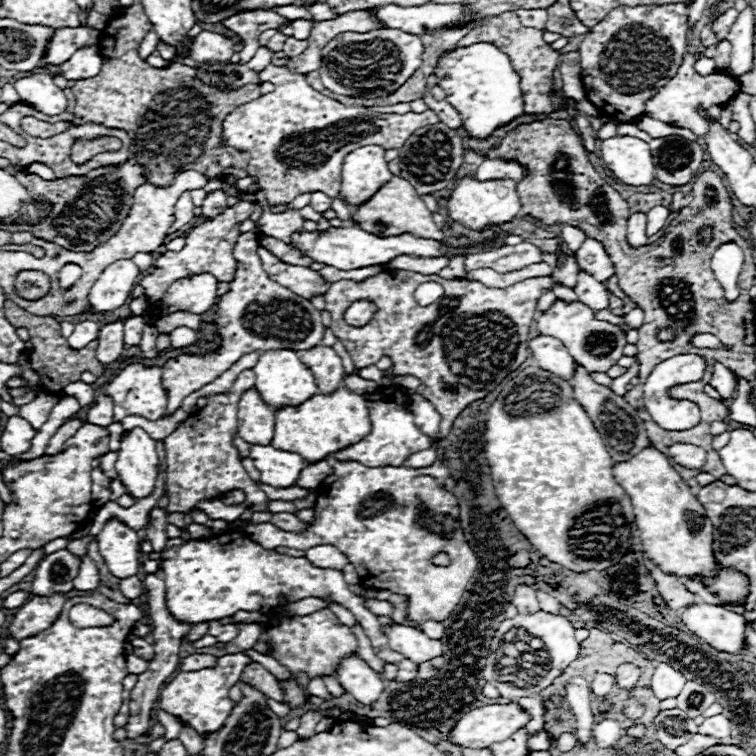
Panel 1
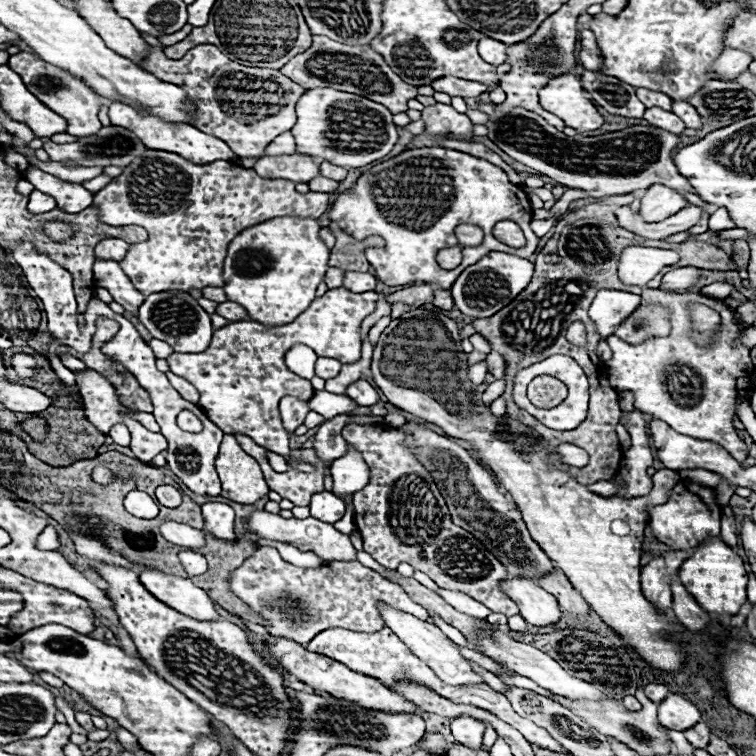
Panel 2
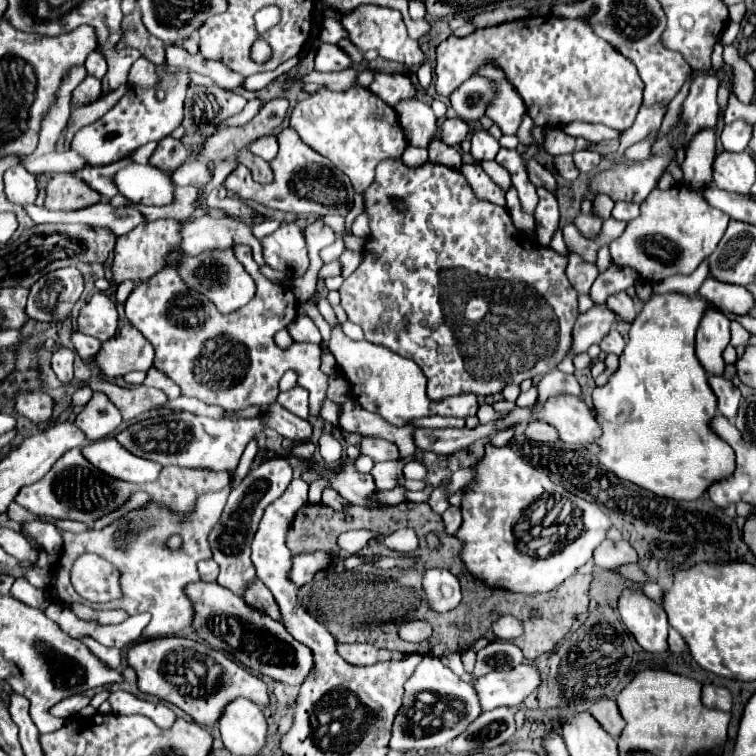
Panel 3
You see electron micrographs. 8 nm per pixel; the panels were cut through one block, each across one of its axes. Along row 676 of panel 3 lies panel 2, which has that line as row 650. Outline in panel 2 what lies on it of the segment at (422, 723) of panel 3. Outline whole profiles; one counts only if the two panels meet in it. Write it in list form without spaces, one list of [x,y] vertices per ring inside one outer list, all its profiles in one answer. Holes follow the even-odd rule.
[[[382,608],[382,616],[386,620],[386,626],[392,628],[392,632],[396,632],[396,636],[400,636],[400,640],[404,640],[404,644],[410,648],[410,652],[414,656],[418,656],[420,660],[424,660],[432,672],[436,672],[436,676],[444,682],[444,684],[474,684],[474,682],[484,682],[480,674],[476,674],[470,668],[470,662],[458,652],[458,646],[446,638],[442,634],[442,630],[430,622],[418,620],[406,612],[398,612],[392,608]]]

